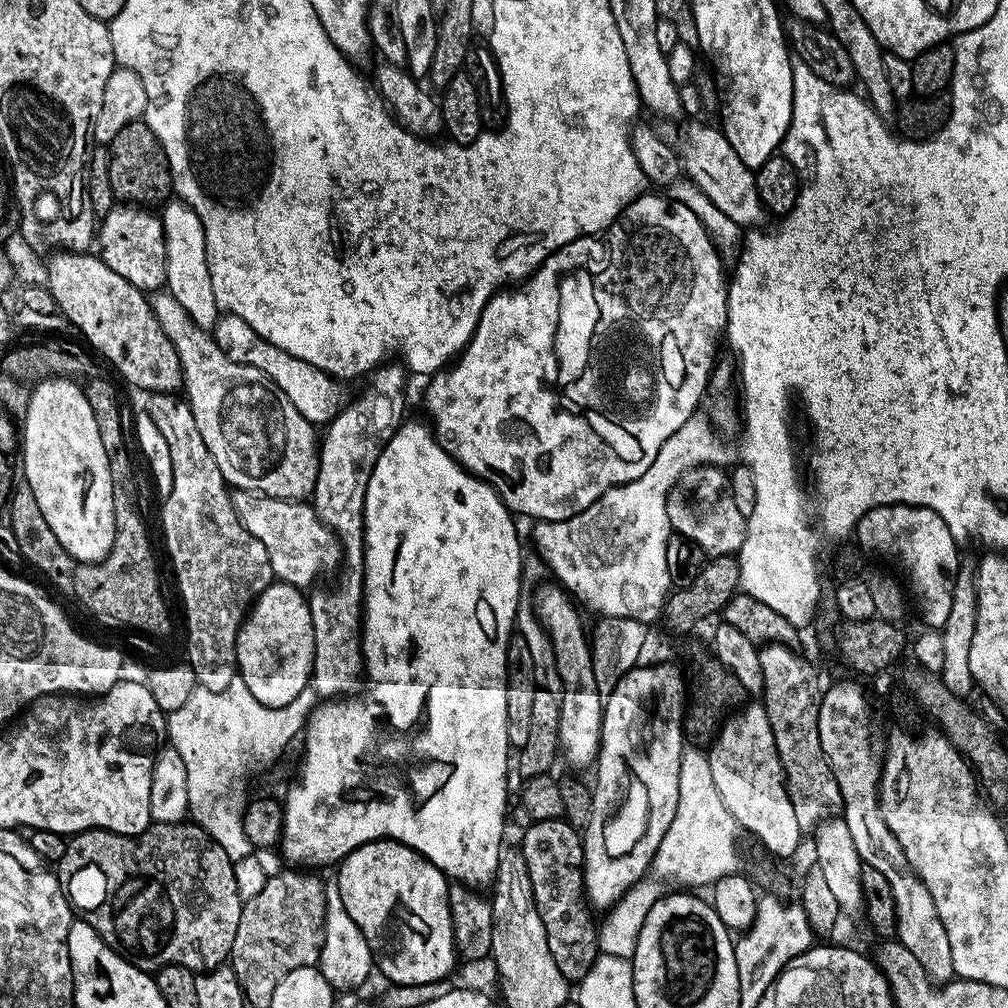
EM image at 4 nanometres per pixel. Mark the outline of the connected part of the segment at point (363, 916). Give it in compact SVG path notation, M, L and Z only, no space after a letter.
M371 840L340 861L334 881L341 892L342 903L351 918L361 928L372 951L372 963L385 976L389 985L438 983L452 976L452 967L458 964L458 953L448 905L449 879L429 860L410 846L397 840Z

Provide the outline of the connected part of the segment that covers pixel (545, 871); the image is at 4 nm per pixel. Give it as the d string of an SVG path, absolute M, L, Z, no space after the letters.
M564 818L558 820L533 820L532 824L529 828L523 829L522 836L524 836L524 844L522 843L522 851L524 853L524 857L526 858L526 870L530 870L530 882L532 883L532 889L534 890L534 898L536 899L536 905L538 906L538 914L542 918L542 926L546 926L546 934L548 935L548 941L550 942L550 954L554 954L554 963L558 965L558 970L562 970L562 974L568 979L570 982L579 982L583 976L587 974L587 972L592 969L592 964L596 961L598 955L598 932L594 927L594 922L592 926L592 920L588 917L588 912L590 913L589 905L586 903L586 897L584 895L584 845L582 843L581 833L576 829L575 826L568 823L568 821Z

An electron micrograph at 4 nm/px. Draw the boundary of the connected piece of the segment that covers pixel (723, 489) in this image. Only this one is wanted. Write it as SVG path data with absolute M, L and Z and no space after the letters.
M720 466L689 468L666 493L666 524L675 535L697 544L709 557L739 553L746 538L748 521L732 497L729 473Z

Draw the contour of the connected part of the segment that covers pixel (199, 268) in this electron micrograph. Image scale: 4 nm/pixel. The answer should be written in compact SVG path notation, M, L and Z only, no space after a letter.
M172 198L163 205L164 241L166 242L166 291L178 298L182 310L200 328L215 329L222 309L214 298L214 282L210 282L210 266L206 258L206 234L198 214L179 198Z

